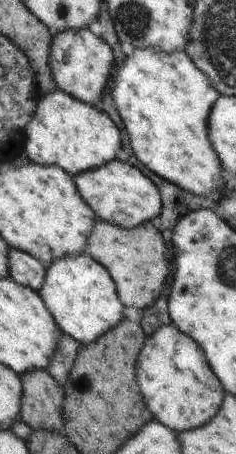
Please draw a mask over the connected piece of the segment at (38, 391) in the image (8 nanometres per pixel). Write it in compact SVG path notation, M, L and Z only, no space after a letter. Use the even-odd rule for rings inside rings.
M47 370L24 372L19 378L23 387L19 420L34 430L56 429L63 434L59 424L65 396L62 386Z

